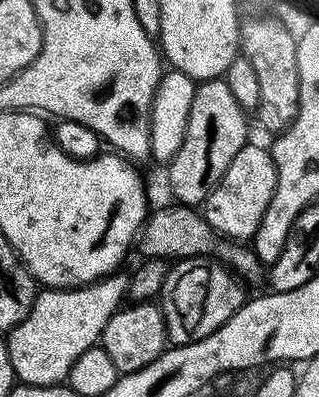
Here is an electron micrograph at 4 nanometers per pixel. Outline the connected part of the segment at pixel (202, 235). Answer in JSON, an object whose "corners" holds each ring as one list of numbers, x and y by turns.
{"corners":[[169,204,159,210,151,209,146,215,146,221,138,229,136,250,142,258,164,258,167,260,181,260,183,258,211,258,215,262,234,271,239,279,247,283,263,277,264,266,254,255,249,245,235,242,233,238,223,238,210,229,208,220,193,206]]}

